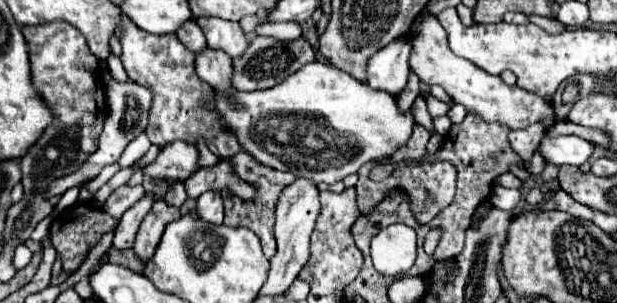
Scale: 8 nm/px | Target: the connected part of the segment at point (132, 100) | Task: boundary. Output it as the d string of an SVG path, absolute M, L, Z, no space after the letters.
M106 70L104 72L104 90L106 90L106 102L108 102L108 116L106 116L106 122L104 122L104 130L100 134L100 144L98 144L98 150L78 168L78 172L70 174L70 176L62 176L62 178L56 178L50 186L48 186L48 192L46 192L46 198L52 198L52 196L60 196L64 194L68 188L88 180L88 178L94 178L100 174L100 170L108 164L114 164L120 154L124 152L124 148L138 136L146 130L146 122L148 122L148 110L150 110L150 104L152 104L152 92L136 82L116 82L112 78L112 74Z

